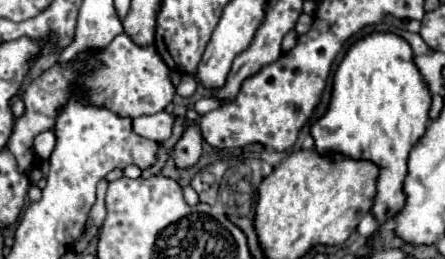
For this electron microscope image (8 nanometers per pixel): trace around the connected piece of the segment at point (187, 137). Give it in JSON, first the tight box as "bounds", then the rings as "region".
{"bounds":[173,124,203,170],"region":[[[189,124],[173,148],[175,166],[181,170],[193,168],[203,152],[203,134],[199,124]]]}

